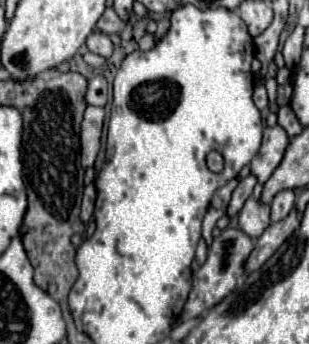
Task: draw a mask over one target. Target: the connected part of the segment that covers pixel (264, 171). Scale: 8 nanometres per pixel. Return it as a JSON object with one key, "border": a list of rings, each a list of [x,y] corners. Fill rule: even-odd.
{"border":[[[280,126],[264,130],[260,152],[250,162],[250,172],[256,176],[260,184],[264,184],[270,178],[270,174],[276,170],[276,166],[282,162],[286,146],[288,146],[288,136]]]}

